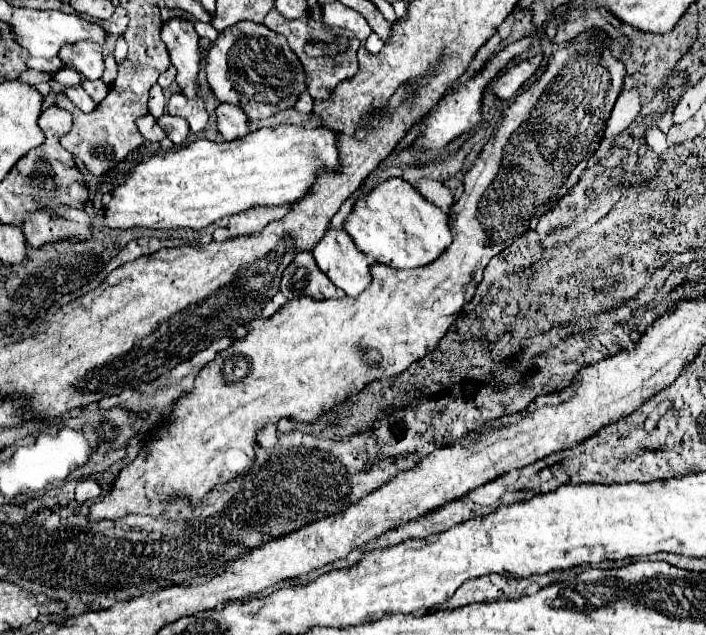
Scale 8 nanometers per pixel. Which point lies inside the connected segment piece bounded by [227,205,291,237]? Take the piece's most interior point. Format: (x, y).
(249, 222)

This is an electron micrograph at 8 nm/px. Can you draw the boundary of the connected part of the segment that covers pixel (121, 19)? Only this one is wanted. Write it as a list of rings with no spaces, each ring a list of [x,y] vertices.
[[[115,7],[115,13],[111,15],[111,19],[107,19],[107,21],[97,21],[97,23],[103,25],[105,31],[109,31],[109,33],[113,33],[113,35],[123,35],[123,31],[125,31],[125,27],[127,27],[127,21],[129,21],[127,11],[123,11],[123,7]]]

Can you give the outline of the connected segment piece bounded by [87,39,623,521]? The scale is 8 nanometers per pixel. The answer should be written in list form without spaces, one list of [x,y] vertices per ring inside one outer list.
[[[575,39],[567,47],[559,49],[551,57],[549,67],[543,73],[543,77],[537,83],[533,83],[527,91],[523,91],[505,109],[503,123],[497,127],[495,135],[483,147],[479,159],[467,171],[467,175],[465,175],[465,191],[453,203],[453,209],[449,213],[449,223],[451,223],[451,231],[453,231],[453,243],[447,247],[447,251],[443,251],[443,255],[439,259],[435,259],[427,267],[419,267],[419,269],[411,269],[411,271],[395,271],[395,269],[391,269],[387,265],[375,265],[375,267],[371,267],[371,275],[373,275],[371,285],[359,297],[355,297],[355,299],[327,299],[327,301],[315,301],[315,299],[309,299],[309,297],[293,299],[293,301],[287,301],[273,317],[253,321],[251,329],[247,331],[247,337],[241,337],[241,339],[233,341],[231,347],[227,347],[225,351],[217,353],[217,357],[213,361],[209,361],[199,371],[199,375],[195,377],[193,391],[185,393],[183,397],[179,397],[173,403],[173,407],[169,411],[169,417],[167,417],[167,423],[161,423],[163,427],[157,431],[157,435],[153,439],[149,439],[141,447],[139,455],[131,463],[123,465],[123,469],[119,471],[119,477],[113,483],[111,491],[105,497],[101,497],[97,503],[93,503],[89,507],[87,519],[91,519],[91,521],[103,521],[103,519],[121,519],[123,515],[151,515],[151,517],[161,517],[165,513],[165,509],[175,499],[179,499],[179,497],[185,497],[185,499],[189,499],[191,505],[197,505],[197,503],[201,503],[207,497],[207,493],[213,487],[229,483],[229,479],[235,479],[235,477],[239,477],[239,475],[243,475],[243,473],[247,473],[251,469],[251,465],[255,463],[257,433],[265,425],[279,423],[283,417],[295,419],[295,421],[301,421],[301,423],[315,423],[321,415],[329,413],[337,405],[343,405],[351,395],[359,393],[369,383],[385,379],[385,377],[399,375],[411,363],[415,363],[415,361],[423,359],[427,353],[431,353],[433,347],[447,333],[447,329],[453,325],[453,321],[459,317],[463,305],[471,301],[471,297],[473,297],[479,281],[483,279],[483,269],[489,263],[489,259],[495,257],[497,253],[501,253],[505,247],[509,247],[515,241],[515,221],[533,221],[533,219],[537,219],[537,213],[541,213],[541,195],[561,195],[563,187],[571,187],[579,179],[579,175],[583,173],[583,169],[587,169],[587,161],[595,153],[595,149],[599,147],[599,141],[603,137],[603,129],[605,129],[605,105],[609,105],[609,97],[617,97],[619,95],[621,81],[623,81],[623,63],[611,55],[611,49],[609,49],[609,45],[605,41],[581,41],[581,39]]]

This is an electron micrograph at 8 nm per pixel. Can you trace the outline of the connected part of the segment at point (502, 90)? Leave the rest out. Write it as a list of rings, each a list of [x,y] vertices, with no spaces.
[[[535,55],[527,61],[521,61],[513,67],[507,67],[505,73],[501,73],[495,83],[493,83],[493,91],[499,99],[511,99],[517,95],[517,91],[521,89],[521,85],[525,85],[525,81],[529,81],[537,71],[539,65],[543,61],[543,55]]]

